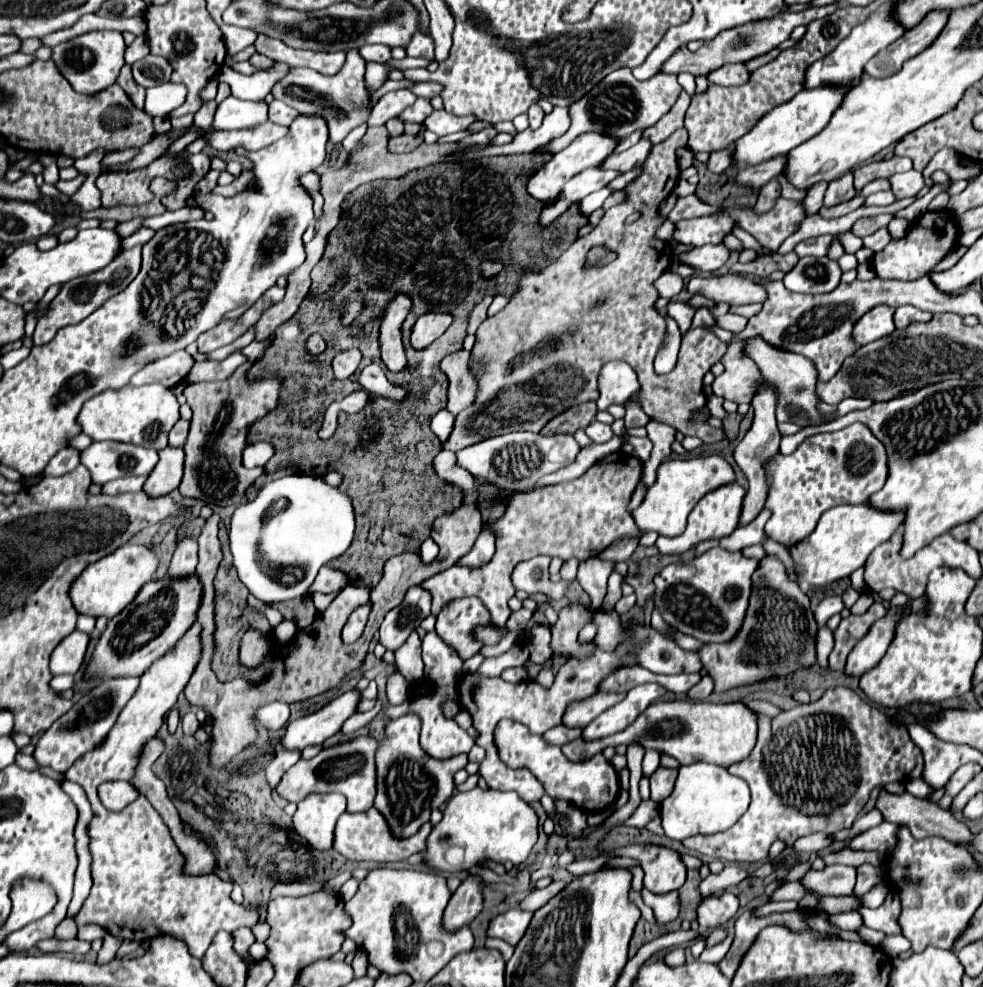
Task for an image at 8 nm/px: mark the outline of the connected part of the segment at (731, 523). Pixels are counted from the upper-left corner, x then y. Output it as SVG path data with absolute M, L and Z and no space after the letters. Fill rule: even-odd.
M731 482L731 486L719 486L719 490L711 490L711 494L705 494L699 500L699 504L695 506L695 510L689 514L689 524L687 524L685 532L679 536L659 536L655 546L659 548L661 554L683 554L701 540L729 536L739 524L743 496L745 496L745 490L737 482Z

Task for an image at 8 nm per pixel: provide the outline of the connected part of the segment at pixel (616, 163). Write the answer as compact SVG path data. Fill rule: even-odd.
M639 140L629 150L621 152L621 154L611 154L609 158L605 158L601 166L603 166L603 170L619 170L619 174L625 174L625 172L641 166L645 162L649 150L651 150L651 142Z

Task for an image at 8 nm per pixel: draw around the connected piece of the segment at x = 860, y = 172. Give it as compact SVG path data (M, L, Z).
M893 156L893 158L881 160L881 162L863 164L863 166L853 170L855 188L861 190L867 182L871 182L875 178L889 178L897 172L905 172L905 170L911 170L911 168L913 168L913 162L909 158L901 158L901 156Z

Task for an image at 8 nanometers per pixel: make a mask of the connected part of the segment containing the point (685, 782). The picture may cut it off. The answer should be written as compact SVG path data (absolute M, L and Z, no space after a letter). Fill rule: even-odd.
M697 762L679 768L675 788L661 802L659 812L661 812L665 836L673 840L685 840L695 834L717 834L729 830L747 812L747 806L749 806L747 782L729 774L721 766Z

